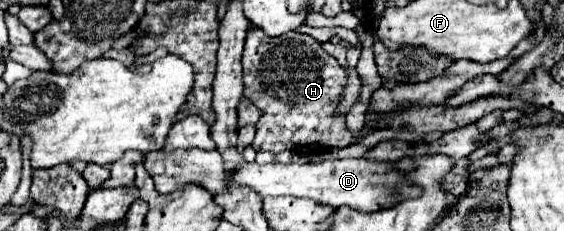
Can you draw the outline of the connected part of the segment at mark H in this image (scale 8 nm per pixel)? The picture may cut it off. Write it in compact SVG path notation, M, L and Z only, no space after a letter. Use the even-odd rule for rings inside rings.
M253 26L247 32L243 50L243 80L245 98L261 110L255 126L257 134L251 144L257 152L269 150L279 154L293 150L299 154L319 154L335 146L349 146L361 138L353 138L345 126L345 118L335 116L347 74L337 60L323 50L321 42L309 34L271 38Z

